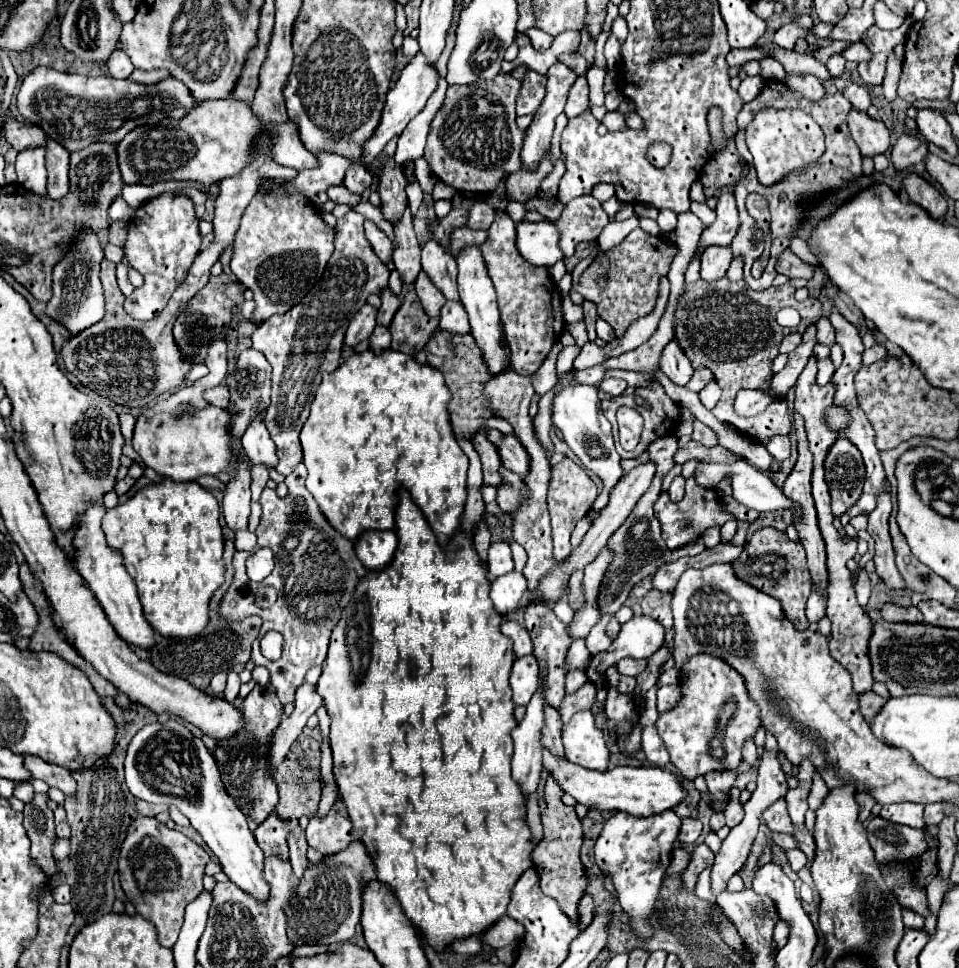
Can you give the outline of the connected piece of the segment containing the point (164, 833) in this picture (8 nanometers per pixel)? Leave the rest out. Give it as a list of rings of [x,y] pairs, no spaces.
[[[137,817],[129,827],[119,853],[119,879],[125,895],[133,901],[137,913],[149,919],[159,933],[163,947],[173,947],[183,925],[183,911],[203,891],[205,865],[209,853],[181,831],[169,829],[153,817]]]

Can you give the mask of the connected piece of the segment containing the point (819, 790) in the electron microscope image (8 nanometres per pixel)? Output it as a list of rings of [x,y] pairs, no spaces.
[[[815,773],[815,777],[813,777],[813,785],[811,785],[811,793],[809,793],[809,797],[807,797],[809,809],[811,809],[811,811],[819,809],[819,807],[821,807],[823,797],[827,797],[827,793],[829,793],[829,789],[825,787],[823,779],[819,777],[819,773]]]

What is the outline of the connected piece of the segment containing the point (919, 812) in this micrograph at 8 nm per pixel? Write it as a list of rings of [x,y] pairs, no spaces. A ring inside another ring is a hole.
[[[897,803],[897,805],[885,805],[881,809],[881,817],[899,825],[909,825],[915,829],[923,829],[923,807],[917,803]]]

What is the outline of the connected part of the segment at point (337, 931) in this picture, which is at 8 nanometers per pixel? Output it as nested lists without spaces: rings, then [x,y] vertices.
[[[351,841],[351,845],[335,855],[327,855],[325,861],[309,865],[303,879],[299,881],[297,899],[291,901],[287,909],[287,933],[295,945],[303,943],[341,943],[355,935],[355,927],[361,917],[361,885],[375,879],[373,857],[361,841]]]

